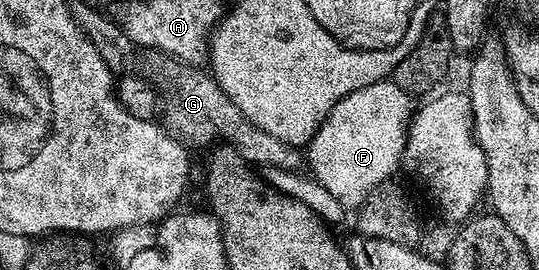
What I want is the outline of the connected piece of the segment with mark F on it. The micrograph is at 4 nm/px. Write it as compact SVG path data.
M390 78L365 85L337 101L305 148L306 162L311 162L316 181L341 206L358 209L371 190L388 182L399 162L404 162L412 114L412 96Z

